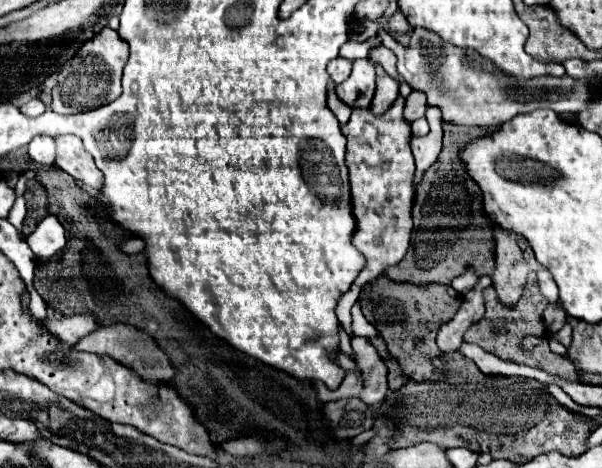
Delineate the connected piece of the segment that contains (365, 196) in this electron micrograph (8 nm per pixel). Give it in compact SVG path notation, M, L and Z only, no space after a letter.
M398 97L388 113L374 115L370 109L358 109L352 111L350 121L342 127L342 133L348 139L348 153L346 153L346 165L350 171L350 183L352 183L352 207L358 221L358 229L354 233L354 245L358 251L366 257L368 265L360 271L354 285L348 293L342 295L338 301L338 319L346 333L354 337L352 333L352 315L350 309L354 301L358 299L364 285L374 281L378 275L384 273L390 265L400 263L400 259L406 255L410 245L410 231L412 231L412 201L414 201L414 157L410 151L410 125L402 119L404 111L404 99Z

